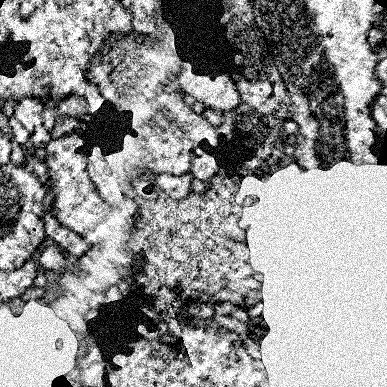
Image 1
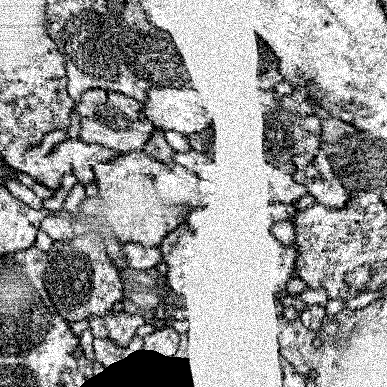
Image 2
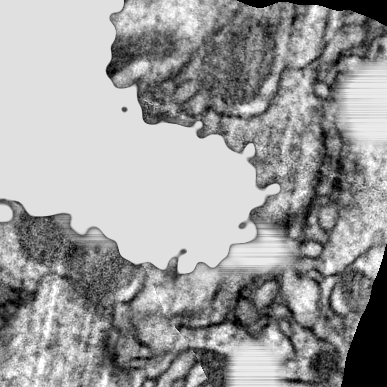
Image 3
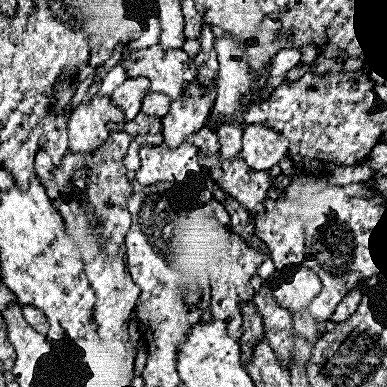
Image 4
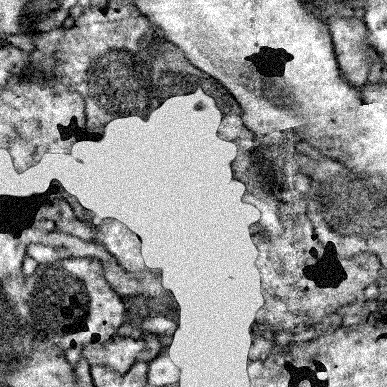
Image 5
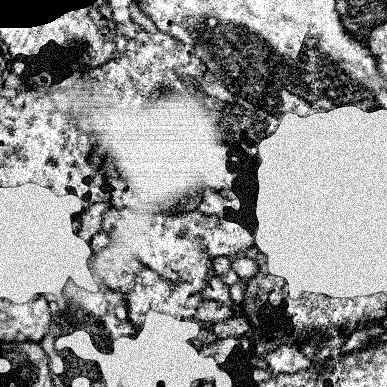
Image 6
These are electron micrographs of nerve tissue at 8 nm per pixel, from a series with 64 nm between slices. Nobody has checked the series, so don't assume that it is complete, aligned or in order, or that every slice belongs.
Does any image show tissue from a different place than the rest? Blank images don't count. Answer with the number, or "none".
4

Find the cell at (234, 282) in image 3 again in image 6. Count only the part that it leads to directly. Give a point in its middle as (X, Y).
(211, 313)

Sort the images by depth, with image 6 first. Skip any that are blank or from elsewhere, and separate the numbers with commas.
6, 1, 3, 5, 2

